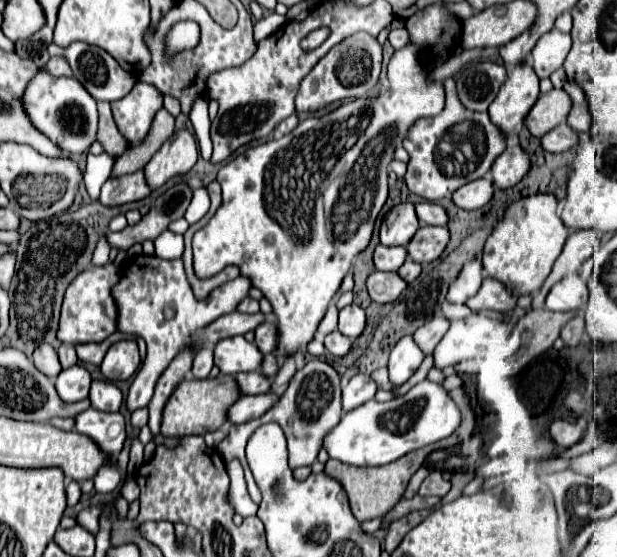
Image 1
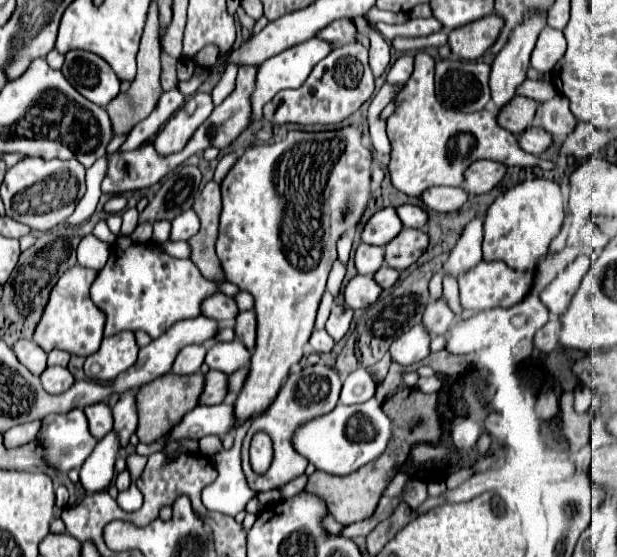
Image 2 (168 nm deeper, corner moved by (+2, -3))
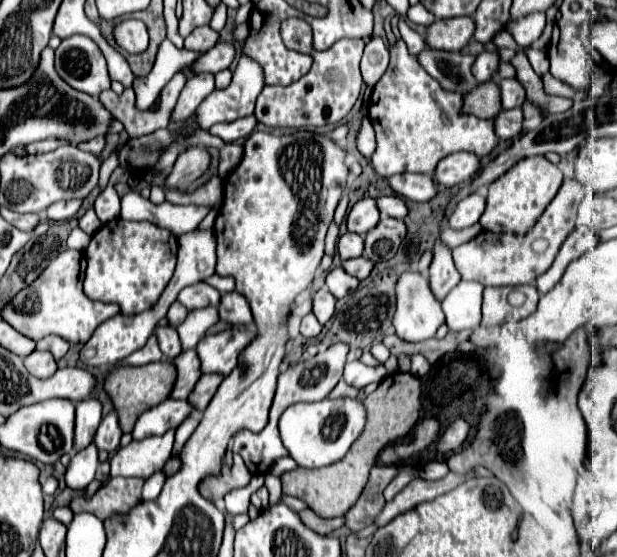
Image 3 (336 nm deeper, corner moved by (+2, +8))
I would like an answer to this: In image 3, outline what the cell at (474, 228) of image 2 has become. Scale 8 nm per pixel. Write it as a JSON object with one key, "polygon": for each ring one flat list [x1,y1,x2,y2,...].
{"polygon":[[471,193,463,201,459,201,453,215,449,217,449,225,455,227,455,229,469,227,469,225,479,221,483,211,485,211,485,197,477,195,477,193]]}

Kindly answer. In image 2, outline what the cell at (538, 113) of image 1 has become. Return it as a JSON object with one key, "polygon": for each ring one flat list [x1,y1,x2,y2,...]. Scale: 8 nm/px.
{"polygon":[[515,96,501,112,499,112,499,124,503,128,507,128,509,132,513,132,515,136,519,136,521,132,525,132,527,128,533,126,533,120,537,116,541,102,527,98,527,96]]}

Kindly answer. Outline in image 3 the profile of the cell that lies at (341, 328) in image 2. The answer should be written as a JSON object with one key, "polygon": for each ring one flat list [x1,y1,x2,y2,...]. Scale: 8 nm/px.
{"polygon":[[321,287,313,295,313,315,317,321,327,323,335,313,335,297,327,291,327,287]]}

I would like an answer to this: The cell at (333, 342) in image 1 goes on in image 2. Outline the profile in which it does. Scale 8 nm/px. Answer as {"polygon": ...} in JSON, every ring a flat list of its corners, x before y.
{"polygon":[[315,330,309,344,313,346,315,352,331,352,335,346,335,340,325,330]]}

